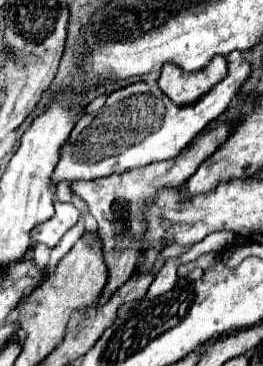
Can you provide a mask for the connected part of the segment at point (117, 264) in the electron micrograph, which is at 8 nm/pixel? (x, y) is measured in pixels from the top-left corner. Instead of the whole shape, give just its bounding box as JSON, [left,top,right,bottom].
[72,123,234,305]

